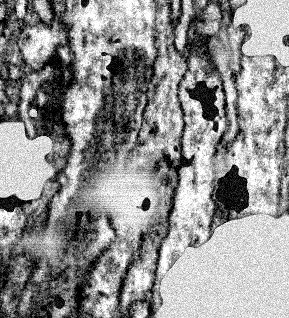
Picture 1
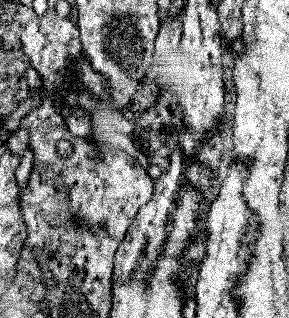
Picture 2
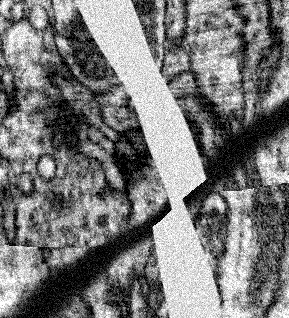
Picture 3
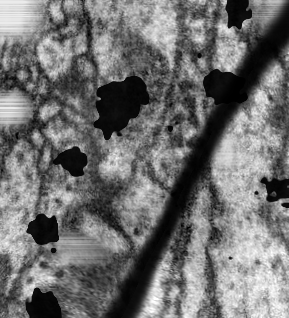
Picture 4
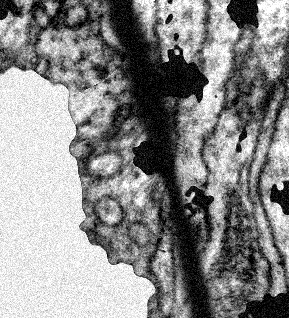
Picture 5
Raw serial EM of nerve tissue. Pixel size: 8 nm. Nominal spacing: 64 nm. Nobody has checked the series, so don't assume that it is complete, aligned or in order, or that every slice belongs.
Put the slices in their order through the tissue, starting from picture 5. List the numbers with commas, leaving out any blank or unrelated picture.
5, 3, 2, 4, 1

